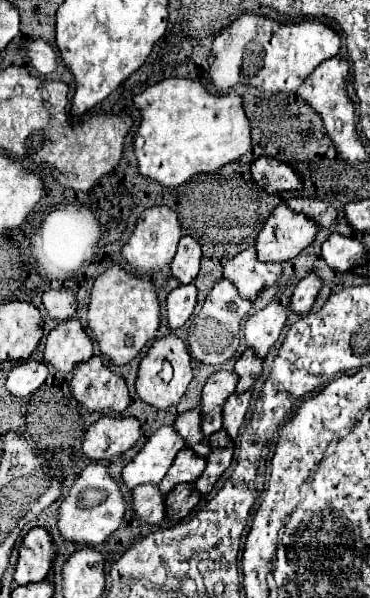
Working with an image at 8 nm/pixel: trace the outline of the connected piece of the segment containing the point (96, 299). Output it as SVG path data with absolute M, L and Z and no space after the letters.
M121 266L107 268L93 284L87 308L87 326L99 350L117 366L131 362L141 348L155 336L159 326L159 300L149 280L141 280Z

